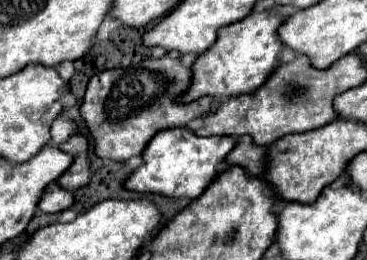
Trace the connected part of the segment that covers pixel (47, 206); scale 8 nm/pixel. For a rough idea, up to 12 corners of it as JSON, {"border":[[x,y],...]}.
{"border":[[54,182],[44,190],[38,208],[64,212],[74,194]]}

